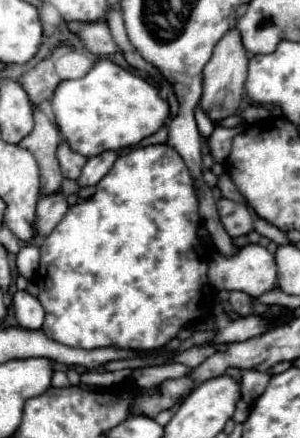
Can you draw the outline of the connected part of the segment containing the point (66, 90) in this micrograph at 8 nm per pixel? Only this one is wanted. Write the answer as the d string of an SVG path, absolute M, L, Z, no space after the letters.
M107 58L97 60L83 78L61 82L51 106L55 110L59 132L71 148L83 156L137 146L143 138L155 134L171 114L167 100L161 98L153 84Z

